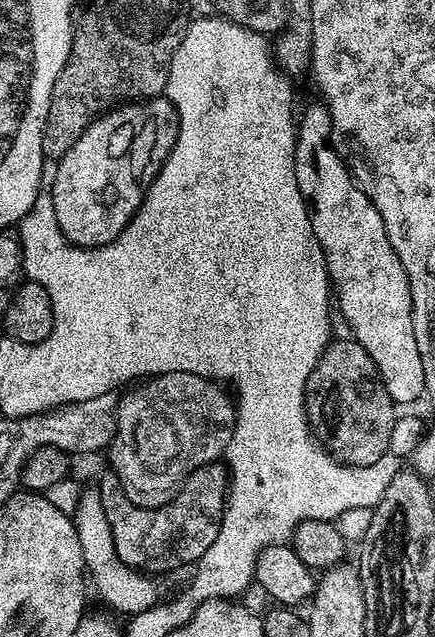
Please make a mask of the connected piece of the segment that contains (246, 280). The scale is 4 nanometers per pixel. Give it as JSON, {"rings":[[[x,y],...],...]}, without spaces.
{"rings":[[[232,23],[230,27],[225,25],[214,25],[212,29],[204,29],[198,32],[195,39],[192,40],[190,46],[187,47],[185,53],[179,54],[177,62],[173,63],[173,69],[169,72],[169,81],[167,82],[167,90],[165,98],[175,106],[175,111],[179,114],[179,132],[175,138],[173,149],[167,154],[167,160],[163,162],[163,167],[157,173],[157,177],[152,181],[151,186],[147,189],[147,194],[143,196],[143,204],[137,209],[137,213],[125,225],[125,229],[119,234],[116,239],[109,241],[100,247],[77,247],[75,244],[69,242],[65,236],[61,236],[59,243],[55,243],[55,255],[59,255],[59,259],[51,259],[51,247],[39,247],[39,255],[35,255],[35,259],[43,259],[43,267],[51,267],[51,275],[43,275],[43,280],[40,285],[49,293],[49,301],[53,305],[53,329],[49,333],[49,337],[45,337],[45,341],[40,343],[18,343],[17,353],[25,359],[19,370],[19,419],[26,415],[39,415],[43,411],[53,411],[56,407],[67,407],[70,403],[80,403],[81,401],[89,401],[89,397],[97,397],[106,391],[115,391],[119,389],[122,383],[130,384],[132,381],[143,381],[148,377],[157,375],[164,375],[165,373],[173,373],[180,371],[181,373],[193,373],[200,375],[206,379],[210,379],[220,385],[228,385],[232,383],[235,386],[233,390],[234,398],[237,400],[235,409],[235,428],[233,429],[233,437],[229,441],[225,452],[225,466],[229,472],[229,486],[227,489],[227,508],[223,514],[221,521],[221,529],[217,533],[217,541],[213,541],[213,545],[209,545],[207,550],[211,555],[211,573],[203,573],[203,596],[207,599],[230,599],[234,600],[247,586],[252,586],[255,578],[255,562],[257,557],[267,547],[276,545],[283,545],[290,540],[294,535],[297,525],[301,525],[310,519],[326,519],[334,521],[334,519],[341,513],[345,513],[345,509],[357,509],[359,506],[355,504],[355,499],[371,499],[371,491],[379,489],[379,487],[371,487],[371,475],[347,475],[347,464],[338,463],[335,458],[328,453],[327,448],[315,438],[311,425],[307,421],[307,382],[313,373],[313,369],[317,365],[317,361],[323,356],[323,351],[327,348],[328,343],[332,342],[333,334],[331,335],[331,311],[333,315],[333,288],[331,286],[331,279],[327,275],[327,262],[323,256],[321,245],[317,241],[317,237],[313,233],[313,225],[311,218],[307,212],[307,202],[301,197],[301,189],[297,185],[297,173],[295,172],[295,132],[297,130],[297,107],[295,111],[295,99],[291,96],[292,80],[284,75],[279,70],[274,58],[272,48],[269,46],[268,40],[264,36],[258,35],[256,31],[251,31],[247,27],[242,27],[236,23]]]}

